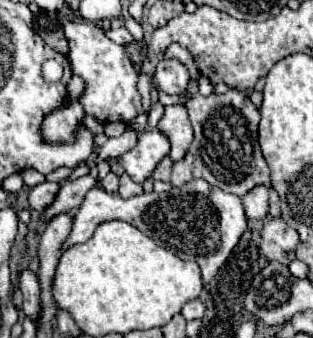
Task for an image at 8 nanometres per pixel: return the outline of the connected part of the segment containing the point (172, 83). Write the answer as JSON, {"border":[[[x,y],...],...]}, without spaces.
{"border":[[[160,60],[154,72],[158,88],[166,94],[182,94],[190,82],[190,74],[178,60]]]}

